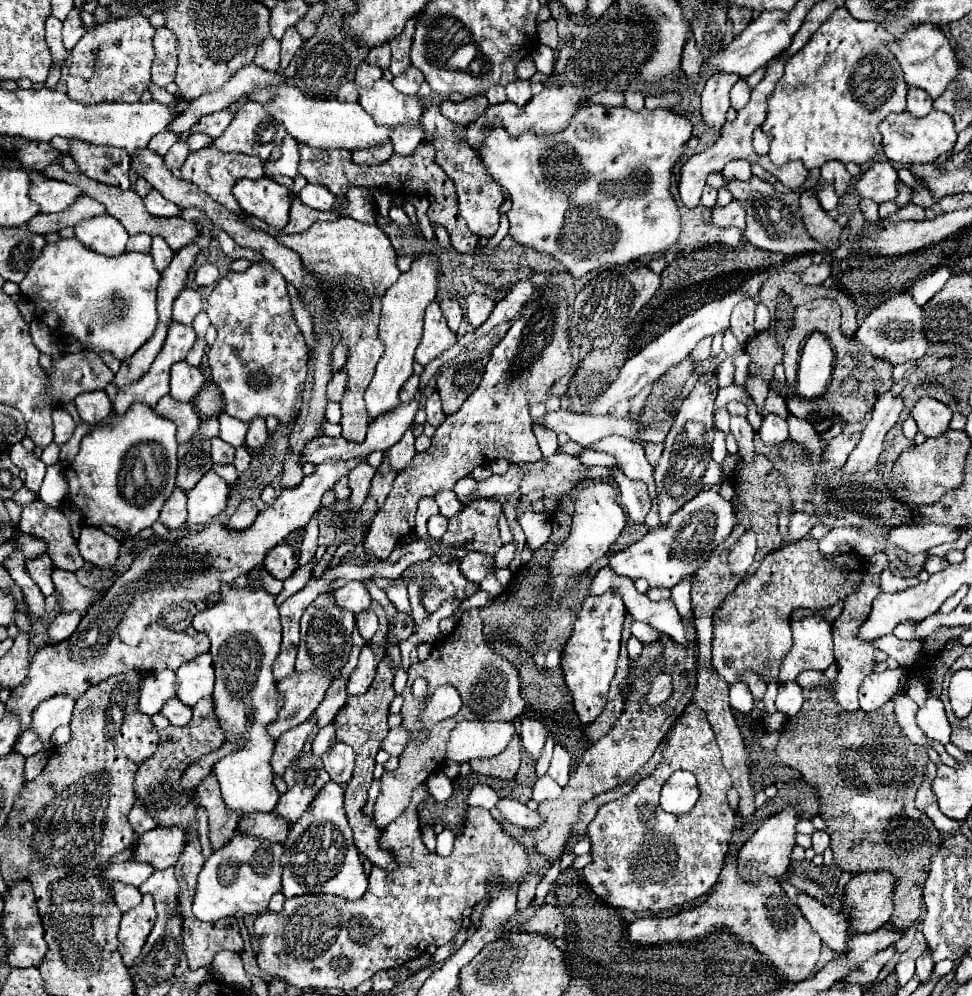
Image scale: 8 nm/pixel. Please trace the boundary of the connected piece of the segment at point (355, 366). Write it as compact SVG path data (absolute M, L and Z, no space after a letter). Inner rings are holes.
M340 217L336 221L316 221L304 233L292 233L278 237L282 245L294 249L308 271L322 279L322 287L328 291L328 303L336 327L340 329L340 339L350 339L348 347L348 387L340 401L342 407L342 437L352 443L362 443L368 429L368 413L364 407L364 391L372 381L378 359L384 353L384 343L378 337L380 311L384 293L402 275L396 265L396 251L388 235L374 223L360 223L352 217Z

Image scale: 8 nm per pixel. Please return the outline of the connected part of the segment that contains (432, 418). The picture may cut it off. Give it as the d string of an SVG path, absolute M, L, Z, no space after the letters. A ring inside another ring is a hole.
M436 391L426 399L424 409L426 409L426 415L428 415L428 423L430 423L432 427L438 427L438 425L446 419L446 415L444 415L444 411L442 411L442 405L440 405L440 397L438 397Z

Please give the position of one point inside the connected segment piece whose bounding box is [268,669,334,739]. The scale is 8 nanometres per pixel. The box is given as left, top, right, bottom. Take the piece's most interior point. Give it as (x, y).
(303, 692)

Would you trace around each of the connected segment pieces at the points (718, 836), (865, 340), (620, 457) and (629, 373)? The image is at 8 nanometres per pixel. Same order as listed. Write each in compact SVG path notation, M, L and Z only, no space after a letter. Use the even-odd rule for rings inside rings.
M690 703L686 711L678 717L678 721L666 733L662 759L658 767L654 769L654 775L640 779L640 783L636 783L628 795L616 801L604 803L598 809L594 821L588 825L588 837L592 843L590 855L594 861L582 871L586 883L608 905L624 907L630 911L650 911L650 909L656 913L670 911L670 909L682 907L688 901L702 897L716 883L720 875L720 867L728 851L728 841L736 825L736 813L728 805L730 789L732 789L732 779L722 765L722 755L720 755L720 747L716 743L714 731L704 711L696 703ZM678 769L686 769L694 773L698 777L698 787L700 787L700 799L692 807L692 811L688 811L686 815L670 815L662 811L658 805L662 785Z
M908 293L896 295L894 299L876 307L864 319L862 327L856 331L856 343L860 343L872 357L880 357L894 367L902 365L906 361L916 361L916 359L924 357L928 343L924 339L922 307L916 307L916 303L912 303L912 297Z
M618 435L606 437L606 439L598 441L598 443L594 443L590 449L592 451L602 451L602 453L608 453L608 455L616 457L618 467L624 471L626 477L640 479L640 481L648 483L648 492L652 501L650 511L645 518L645 524L649 531L656 529L660 525L660 521L654 467L646 461L644 449L638 443L634 443L634 441L626 439L626 437L618 437Z
M730 293L722 299L716 299L704 307L700 307L696 313L684 317L680 323L676 323L674 327L670 327L666 333L662 333L656 341L648 343L644 349L640 349L634 357L630 357L624 367L620 369L616 381L610 383L610 387L594 401L586 407L586 413L596 413L596 415L604 415L610 411L610 407L614 407L618 401L622 399L632 399L634 395L638 395L638 391L646 385L646 383L654 383L660 379L660 375L664 375L668 369L676 367L684 357L688 357L692 353L692 349L698 345L698 341L702 341L704 337L710 337L710 335L716 335L720 331L726 331L728 329L728 321L730 321L730 313L732 313L732 307L744 299L746 295L740 295L740 293Z

